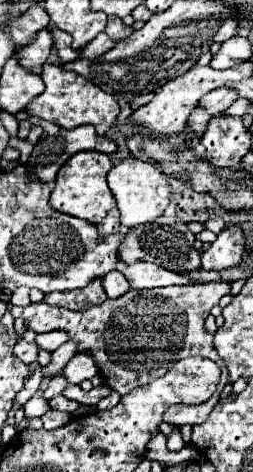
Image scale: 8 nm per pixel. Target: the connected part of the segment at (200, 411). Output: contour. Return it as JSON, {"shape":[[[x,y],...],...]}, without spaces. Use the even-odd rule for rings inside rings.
{"shape":[[[198,283],[198,285],[188,285],[188,287],[162,287],[162,289],[142,289],[142,291],[130,289],[122,297],[106,299],[102,305],[90,307],[86,311],[60,309],[60,307],[48,305],[48,303],[30,303],[28,307],[24,307],[22,315],[28,321],[30,329],[36,333],[48,333],[48,331],[56,331],[56,329],[66,331],[68,337],[78,345],[78,353],[90,353],[94,357],[94,363],[96,363],[100,375],[104,377],[104,383],[108,387],[112,387],[114,391],[116,391],[116,383],[118,383],[118,393],[122,393],[122,395],[130,393],[130,389],[140,387],[140,383],[148,385],[148,379],[162,377],[166,371],[160,371],[160,367],[171,368],[174,363],[184,357],[200,355],[200,357],[208,357],[208,359],[216,361],[221,367],[220,383],[210,397],[210,401],[206,401],[202,405],[172,405],[166,409],[164,421],[172,423],[176,427],[182,427],[182,425],[198,425],[204,419],[208,419],[208,415],[220,400],[220,394],[228,383],[228,369],[214,349],[214,343],[212,343],[214,337],[204,329],[204,319],[210,315],[210,309],[214,305],[218,305],[218,301],[228,293],[230,293],[230,285],[226,285],[226,283]]]}

